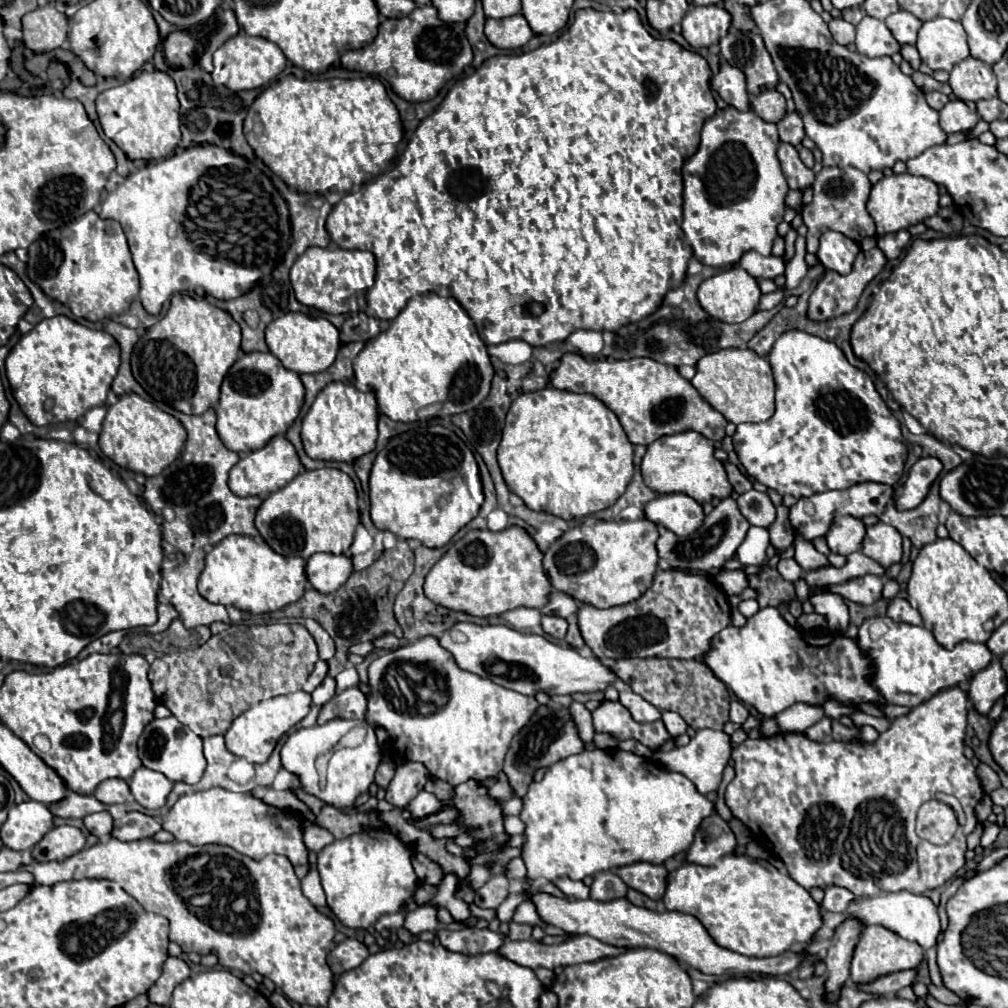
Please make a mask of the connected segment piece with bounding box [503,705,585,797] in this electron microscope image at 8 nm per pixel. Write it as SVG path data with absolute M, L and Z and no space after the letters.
M541 705L535 715L529 719L529 723L515 735L515 739L511 741L511 747L507 751L505 757L505 765L503 765L503 773L509 779L511 791L515 797L523 797L527 793L529 783L533 781L533 773L537 771L537 767L551 767L553 763L575 755L575 753L583 753L585 751L585 743L579 737L579 731L573 723L573 717L569 713L567 707L561 709L551 709L547 705Z

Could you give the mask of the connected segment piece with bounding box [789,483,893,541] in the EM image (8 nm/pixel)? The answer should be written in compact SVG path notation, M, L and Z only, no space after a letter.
M857 483L855 487L849 487L845 491L823 491L815 493L811 497L801 497L791 509L789 509L789 523L795 531L805 541L813 541L815 537L823 537L827 529L831 527L833 519L841 515L851 515L851 517L865 517L865 515L881 515L887 501L893 497L893 487L883 487L881 483Z

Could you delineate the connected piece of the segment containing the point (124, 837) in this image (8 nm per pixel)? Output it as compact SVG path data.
M127 813L125 817L113 823L111 835L121 841L137 841L137 839L153 837L157 831L161 831L161 827L159 821L155 821L153 817L143 813Z

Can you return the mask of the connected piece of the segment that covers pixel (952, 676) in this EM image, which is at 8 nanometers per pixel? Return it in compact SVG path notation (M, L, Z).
M883 617L883 621L889 627L889 631L883 637L879 637L877 641L873 641L869 635L871 619L867 619L859 627L859 647L867 655L873 657L873 663L877 667L875 687L893 705L915 707L915 705L931 699L939 691L945 691L955 685L965 687L971 681L971 677L975 673L983 671L993 659L993 655L985 643L963 641L955 649L949 651L949 649L941 647L935 641L933 633L929 629L925 629L923 625L897 623L889 617Z

